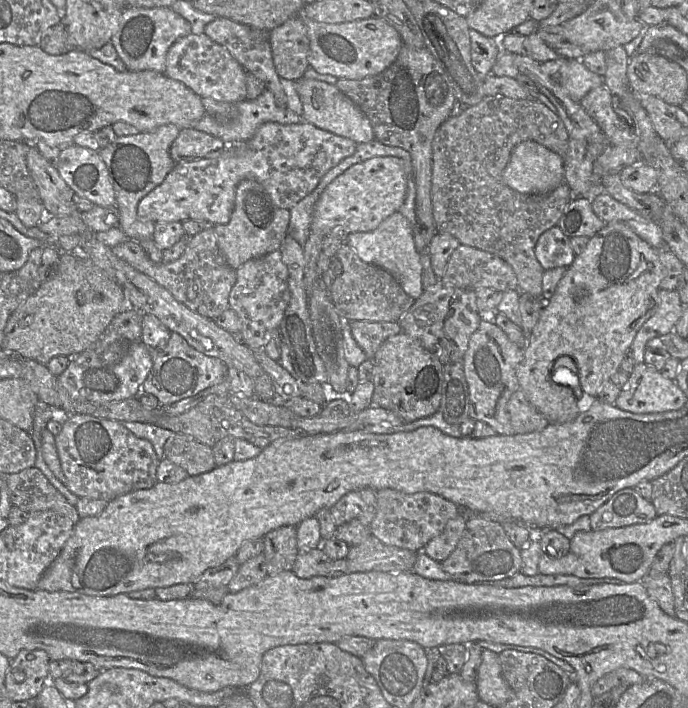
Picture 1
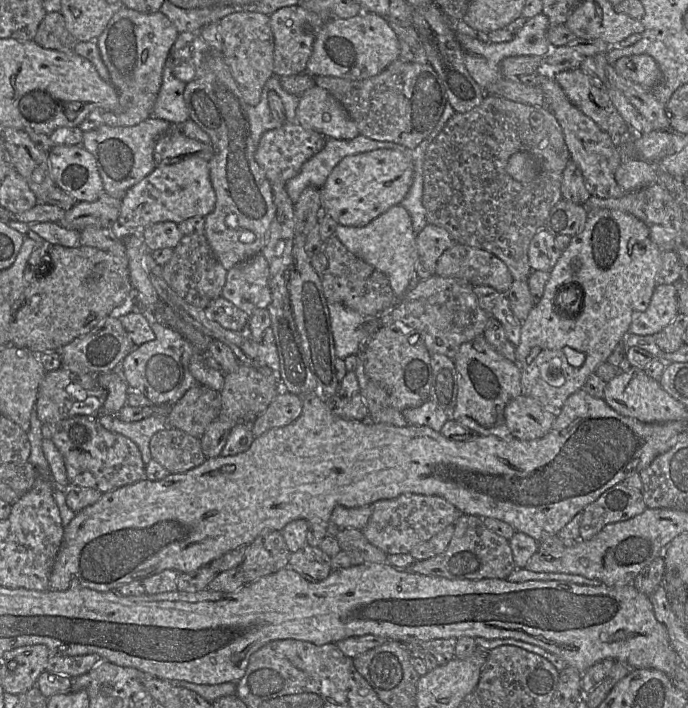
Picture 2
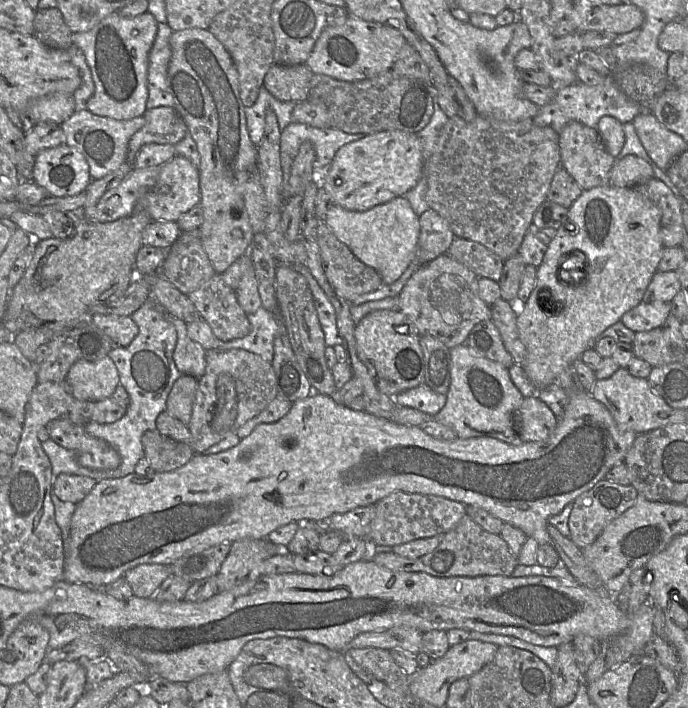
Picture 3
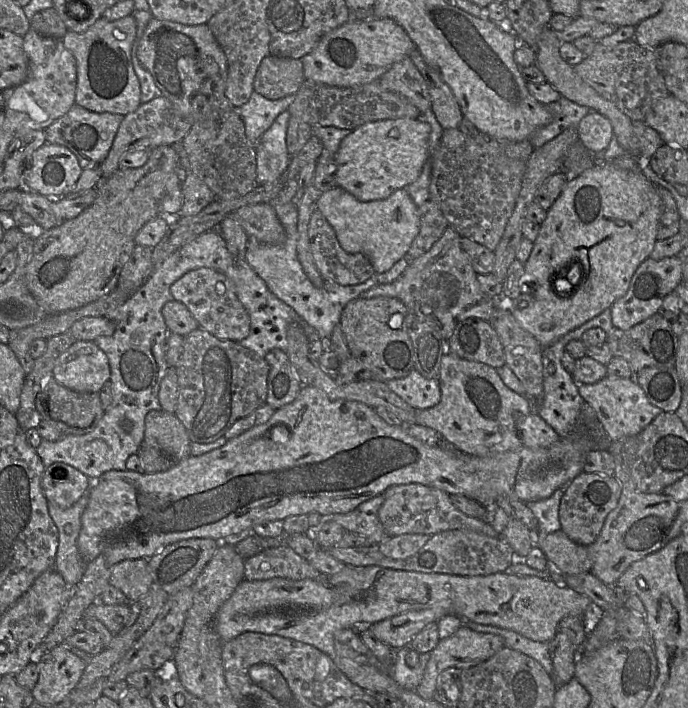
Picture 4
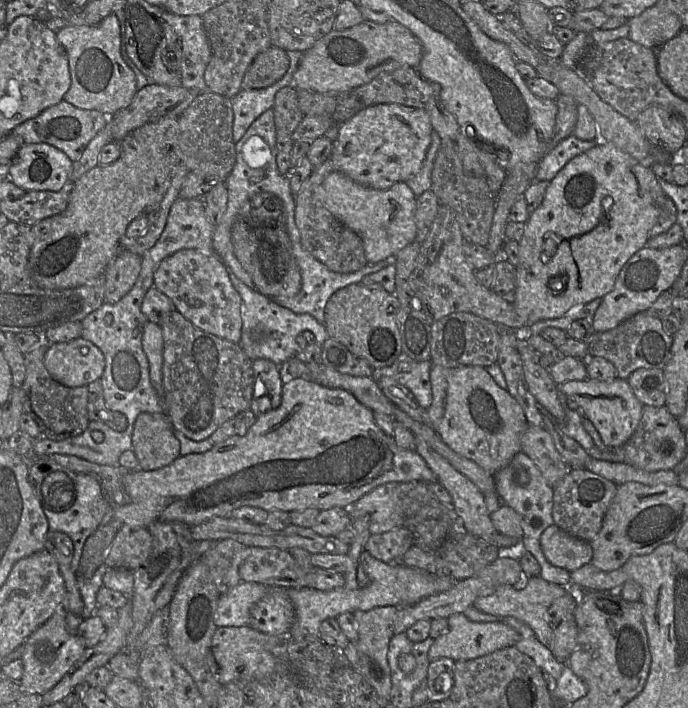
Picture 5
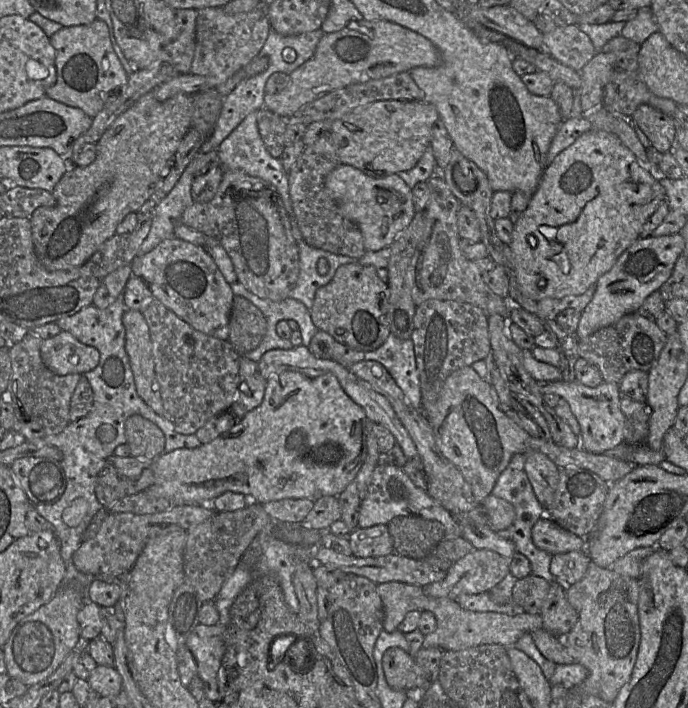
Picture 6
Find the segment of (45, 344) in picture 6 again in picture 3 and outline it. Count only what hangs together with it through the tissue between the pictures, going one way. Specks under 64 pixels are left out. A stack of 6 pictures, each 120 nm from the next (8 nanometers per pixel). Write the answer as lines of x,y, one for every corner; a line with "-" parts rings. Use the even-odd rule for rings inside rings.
108,356
97,361
79,360
69,369
64,383
76,399
100,401
111,398
119,385
119,374

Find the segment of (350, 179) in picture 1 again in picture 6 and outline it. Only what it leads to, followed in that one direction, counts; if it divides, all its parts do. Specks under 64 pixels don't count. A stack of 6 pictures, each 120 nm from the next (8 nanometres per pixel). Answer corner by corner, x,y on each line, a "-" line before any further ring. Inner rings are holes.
380,100
357,107
334,120
332,132
341,164
351,165
374,178
411,170
430,145
432,128
439,119
428,101

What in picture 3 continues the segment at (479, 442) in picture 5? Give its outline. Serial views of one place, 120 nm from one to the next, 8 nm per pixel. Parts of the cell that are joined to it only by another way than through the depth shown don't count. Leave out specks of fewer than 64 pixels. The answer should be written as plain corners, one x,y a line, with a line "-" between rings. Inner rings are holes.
465,345
455,346
449,351
450,386
444,407
437,414
429,415
413,408
396,405
390,421
409,426
437,422
453,429
460,439
490,437
510,445
523,443
516,431
514,416
524,396
511,381
508,368
477,355

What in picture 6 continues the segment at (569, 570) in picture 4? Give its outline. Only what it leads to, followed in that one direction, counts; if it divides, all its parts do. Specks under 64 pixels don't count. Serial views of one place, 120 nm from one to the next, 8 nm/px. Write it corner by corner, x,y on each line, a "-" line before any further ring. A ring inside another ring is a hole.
546,515
533,526
532,539
539,549
551,556
572,551
586,551
587,547
586,538
567,531

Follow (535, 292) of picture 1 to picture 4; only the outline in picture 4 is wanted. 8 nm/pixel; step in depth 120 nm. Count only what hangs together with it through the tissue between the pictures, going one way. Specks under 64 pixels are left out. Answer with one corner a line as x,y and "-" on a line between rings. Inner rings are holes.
459,128
446,129
442,133
439,146
432,159
430,199
438,205
449,225
460,236
469,238
494,251
513,213
527,161
534,150
529,139
511,141
493,138
483,133
469,137

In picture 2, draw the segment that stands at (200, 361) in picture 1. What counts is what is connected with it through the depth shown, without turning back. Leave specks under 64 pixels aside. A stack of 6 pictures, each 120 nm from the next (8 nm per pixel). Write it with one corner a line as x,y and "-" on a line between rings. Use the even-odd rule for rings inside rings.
148,316
155,339
134,348
121,362
119,371
129,392
140,392
153,405
174,405
197,382
189,371
189,360
194,347
178,332

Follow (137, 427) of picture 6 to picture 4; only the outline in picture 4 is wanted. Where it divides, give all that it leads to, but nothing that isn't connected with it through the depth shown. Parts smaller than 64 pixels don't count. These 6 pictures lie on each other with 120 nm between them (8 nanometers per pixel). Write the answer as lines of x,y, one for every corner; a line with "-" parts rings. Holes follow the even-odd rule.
163,410
146,414
142,443
158,447
176,462
191,456
191,440
184,425
174,414

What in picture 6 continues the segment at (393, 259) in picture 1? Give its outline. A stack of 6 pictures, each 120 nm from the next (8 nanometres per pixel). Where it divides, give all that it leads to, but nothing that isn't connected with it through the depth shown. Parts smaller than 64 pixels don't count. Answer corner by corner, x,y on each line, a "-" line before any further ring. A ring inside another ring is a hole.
340,164
326,177
325,188
340,213
358,226
366,251
377,251
390,247
396,235
410,224
416,213
412,190
397,174
374,178
351,165

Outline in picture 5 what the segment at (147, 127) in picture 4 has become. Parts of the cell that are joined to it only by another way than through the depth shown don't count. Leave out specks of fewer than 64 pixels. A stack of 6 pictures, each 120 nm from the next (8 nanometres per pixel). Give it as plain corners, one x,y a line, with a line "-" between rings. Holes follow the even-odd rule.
156,83
138,90
132,102
111,116
112,141
121,142
135,129
161,118
179,118
198,91

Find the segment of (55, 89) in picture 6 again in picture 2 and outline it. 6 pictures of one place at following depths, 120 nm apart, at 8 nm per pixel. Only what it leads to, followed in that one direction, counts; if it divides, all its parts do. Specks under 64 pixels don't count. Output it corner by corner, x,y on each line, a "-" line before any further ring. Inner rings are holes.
123,7
112,17
95,42
109,72
110,82
119,93
121,112
104,111
104,124
135,126
150,118
161,87
164,66
178,35
176,26
160,11
145,14

